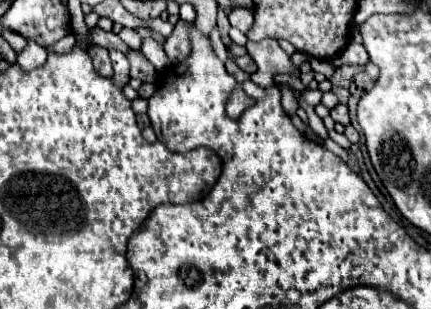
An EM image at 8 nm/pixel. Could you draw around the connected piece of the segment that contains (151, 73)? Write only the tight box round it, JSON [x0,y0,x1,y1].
[126,52,156,82]

